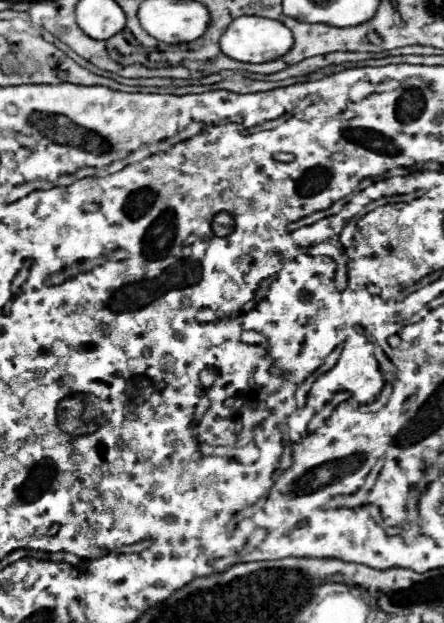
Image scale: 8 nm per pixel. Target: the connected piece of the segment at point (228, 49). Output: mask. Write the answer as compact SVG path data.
M240 16L232 20L232 24L226 28L226 32L220 38L220 48L226 56L250 64L262 64L282 58L292 50L292 46L294 46L294 36L282 22L260 18L260 16Z

